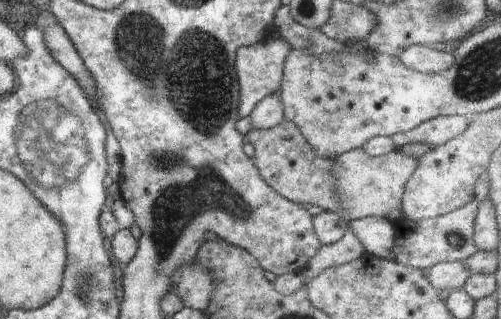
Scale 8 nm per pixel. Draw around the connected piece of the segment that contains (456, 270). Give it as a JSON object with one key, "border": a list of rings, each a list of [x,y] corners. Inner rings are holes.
{"border":[[[462,261],[436,263],[434,267],[420,269],[436,289],[458,291],[469,278],[471,270]]]}

